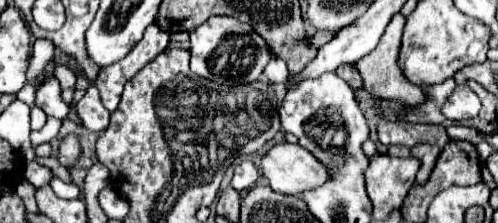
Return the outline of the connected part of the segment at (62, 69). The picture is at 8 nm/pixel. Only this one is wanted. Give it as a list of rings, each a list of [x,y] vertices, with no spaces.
[[[56,66],[56,76],[54,78],[60,82],[62,90],[64,88],[74,88],[74,84],[76,84],[76,74],[66,66]]]

